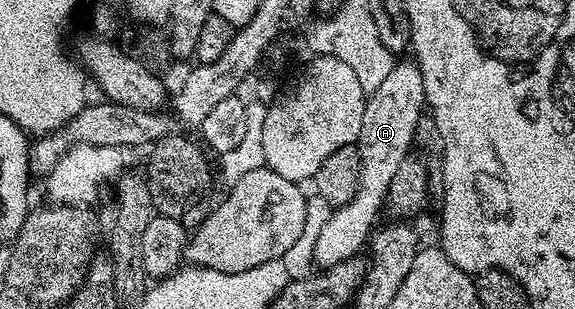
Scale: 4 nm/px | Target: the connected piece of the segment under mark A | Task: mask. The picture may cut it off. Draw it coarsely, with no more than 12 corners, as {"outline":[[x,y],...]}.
{"outline":[[420,66],[367,94],[358,191],[329,212],[314,262],[365,248],[426,102]]}

